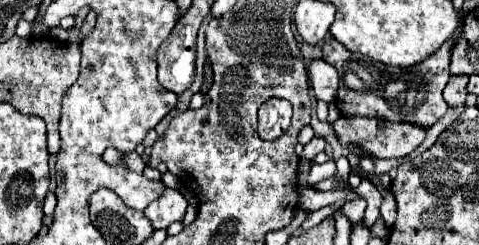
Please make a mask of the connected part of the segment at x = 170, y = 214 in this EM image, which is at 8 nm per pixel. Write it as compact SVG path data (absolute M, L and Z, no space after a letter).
M165 187L165 191L153 203L147 205L145 217L151 221L151 225L155 229L163 229L175 221L181 221L185 217L187 205L189 203L177 189Z

